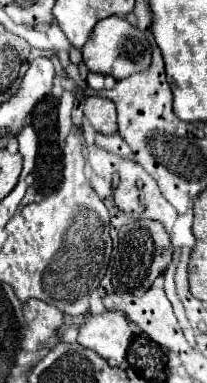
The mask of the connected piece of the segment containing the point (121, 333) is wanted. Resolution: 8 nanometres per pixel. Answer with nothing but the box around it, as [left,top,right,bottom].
[76,312,134,366]

